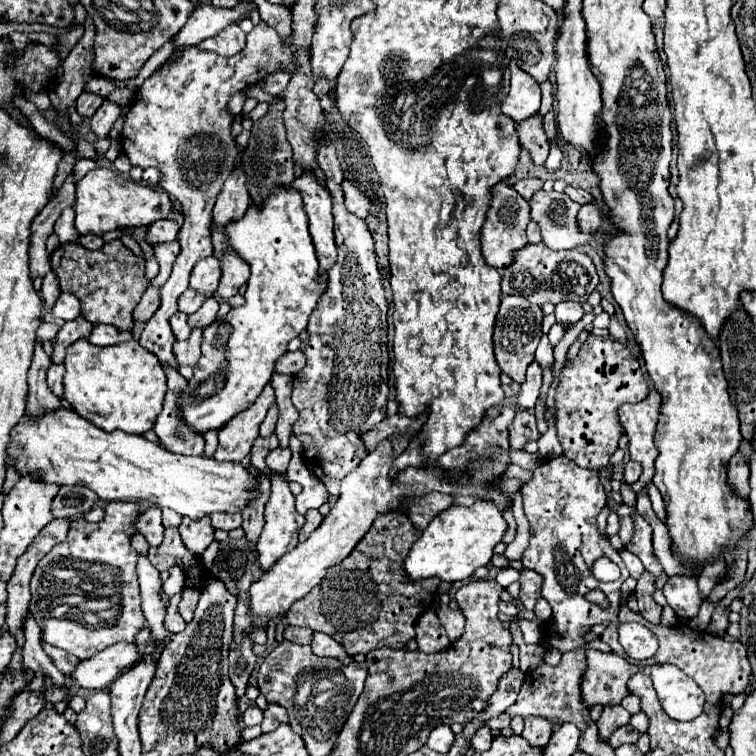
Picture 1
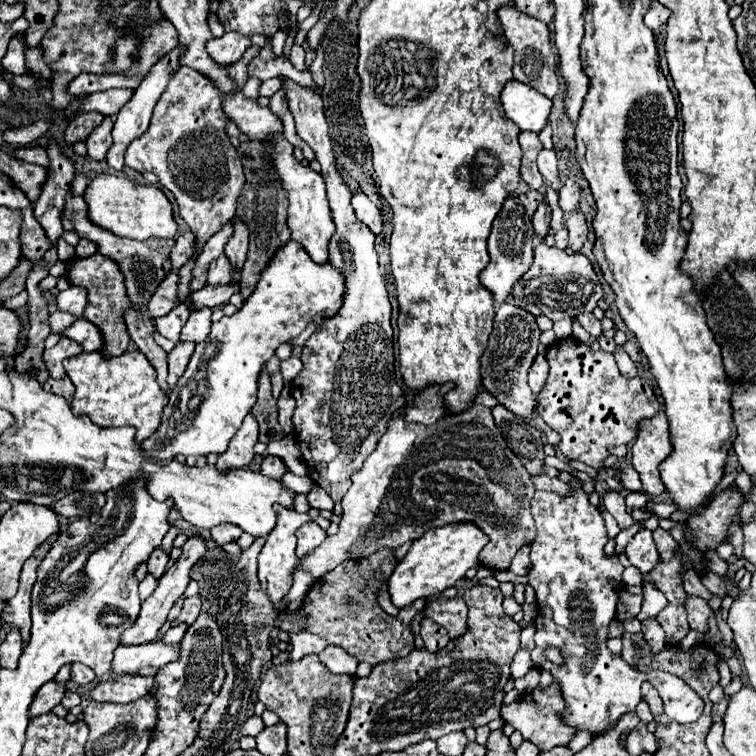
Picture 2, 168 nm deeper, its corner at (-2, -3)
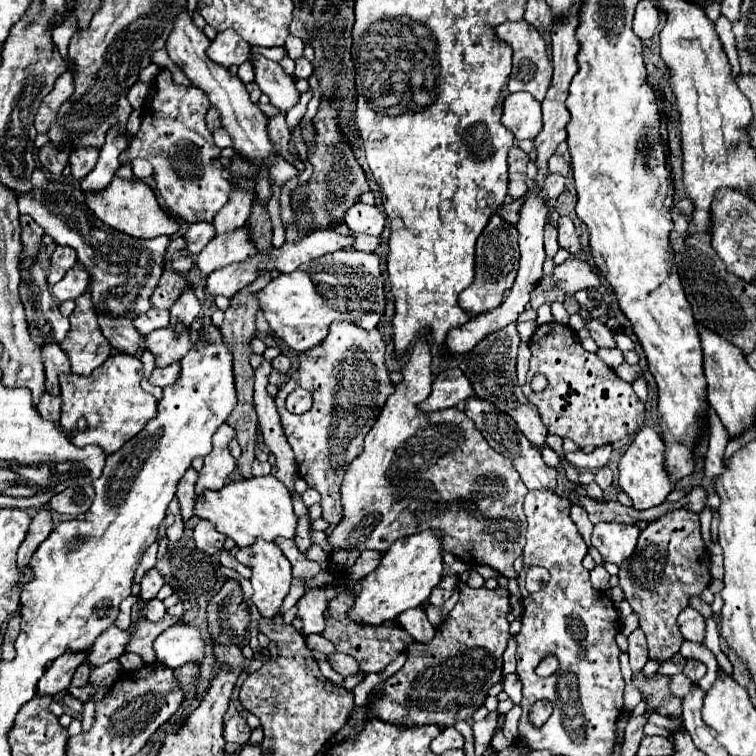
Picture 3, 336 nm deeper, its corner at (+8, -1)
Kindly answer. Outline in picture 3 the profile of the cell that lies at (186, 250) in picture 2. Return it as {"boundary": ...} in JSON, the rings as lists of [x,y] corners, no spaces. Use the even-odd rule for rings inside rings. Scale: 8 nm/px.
{"boundary":[[[211,222],[191,224],[185,232],[185,252],[189,256],[197,256],[213,236],[215,236],[215,228]]]}

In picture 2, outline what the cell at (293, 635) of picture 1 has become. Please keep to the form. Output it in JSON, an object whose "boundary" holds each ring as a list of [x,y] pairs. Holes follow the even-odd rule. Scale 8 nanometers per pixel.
{"boundary":[[[297,632],[291,636],[291,642],[293,642],[293,648],[289,654],[291,662],[299,660],[305,654],[319,654],[327,648],[327,642],[315,634],[311,634],[311,632]]]}

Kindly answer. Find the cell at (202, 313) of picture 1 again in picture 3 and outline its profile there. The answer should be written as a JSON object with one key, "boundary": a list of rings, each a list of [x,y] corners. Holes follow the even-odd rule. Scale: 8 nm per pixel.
{"boundary":[[[177,322],[145,336],[145,346],[155,354],[157,366],[167,366],[181,360],[191,350],[189,326]]]}

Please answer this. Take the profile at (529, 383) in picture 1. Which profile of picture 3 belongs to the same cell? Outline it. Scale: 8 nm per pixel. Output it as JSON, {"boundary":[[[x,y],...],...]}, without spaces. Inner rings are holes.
{"boundary":[[[521,344],[519,346],[519,356],[517,356],[517,378],[519,378],[519,384],[525,384],[529,362],[531,362],[531,350],[529,350],[527,344]]]}

